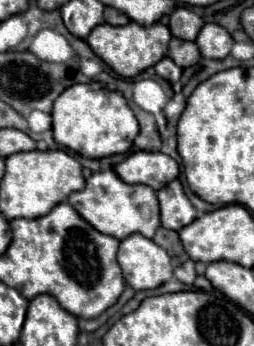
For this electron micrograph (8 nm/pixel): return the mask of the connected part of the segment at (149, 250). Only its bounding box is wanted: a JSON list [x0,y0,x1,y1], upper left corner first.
[117,234,173,290]

